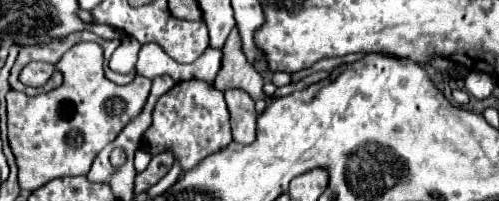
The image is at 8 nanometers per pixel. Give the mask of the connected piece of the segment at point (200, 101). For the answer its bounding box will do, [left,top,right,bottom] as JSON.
[143,80,231,170]

